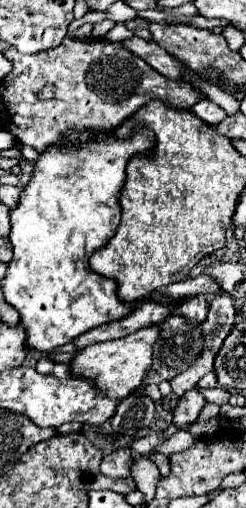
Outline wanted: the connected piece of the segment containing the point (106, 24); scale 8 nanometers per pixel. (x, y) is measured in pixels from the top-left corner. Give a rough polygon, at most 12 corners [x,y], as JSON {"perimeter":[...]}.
{"perimeter":[[105,19],[93,24],[91,38],[104,38],[115,22]]}

